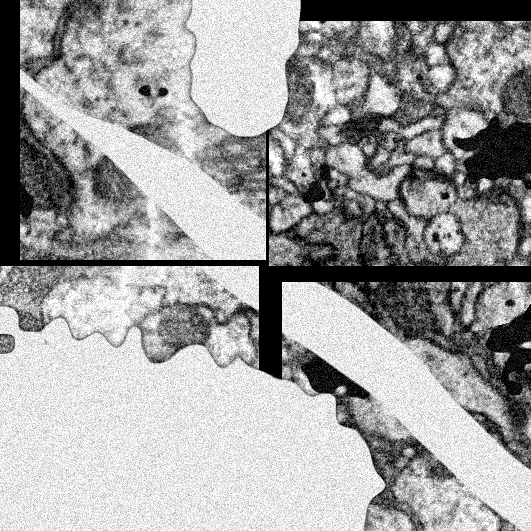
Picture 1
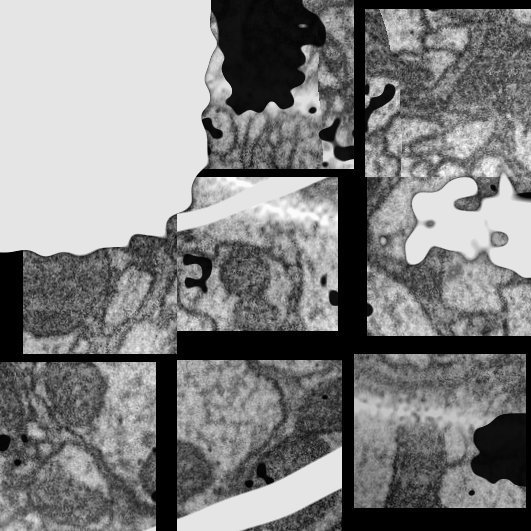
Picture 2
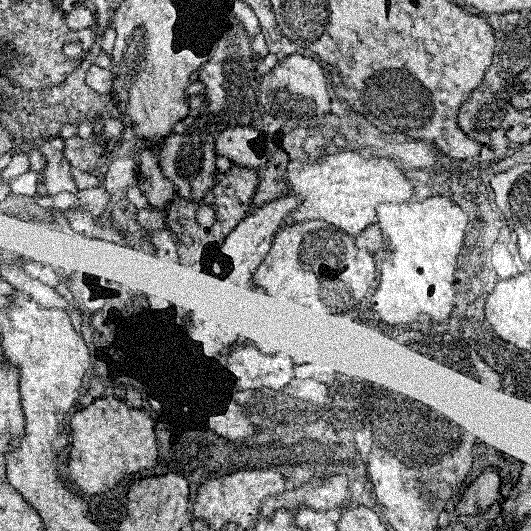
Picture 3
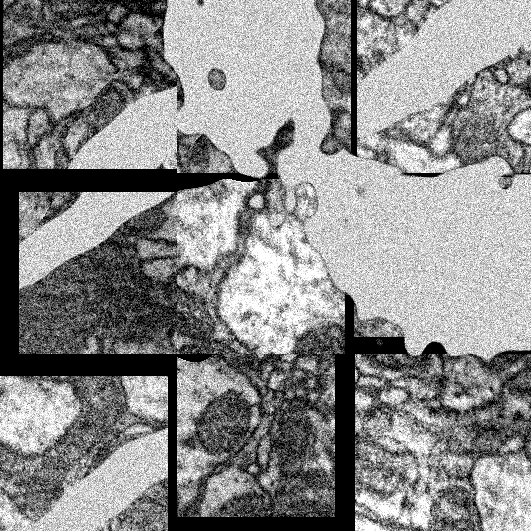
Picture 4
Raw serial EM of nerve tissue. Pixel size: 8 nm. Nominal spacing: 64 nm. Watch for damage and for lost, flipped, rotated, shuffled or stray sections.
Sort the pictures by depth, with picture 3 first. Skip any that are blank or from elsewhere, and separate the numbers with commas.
3, 4, 2, 1

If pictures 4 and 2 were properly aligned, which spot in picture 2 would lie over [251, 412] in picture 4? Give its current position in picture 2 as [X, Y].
[46, 378]

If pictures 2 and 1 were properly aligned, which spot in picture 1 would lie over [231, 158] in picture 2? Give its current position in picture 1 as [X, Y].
[426, 256]

